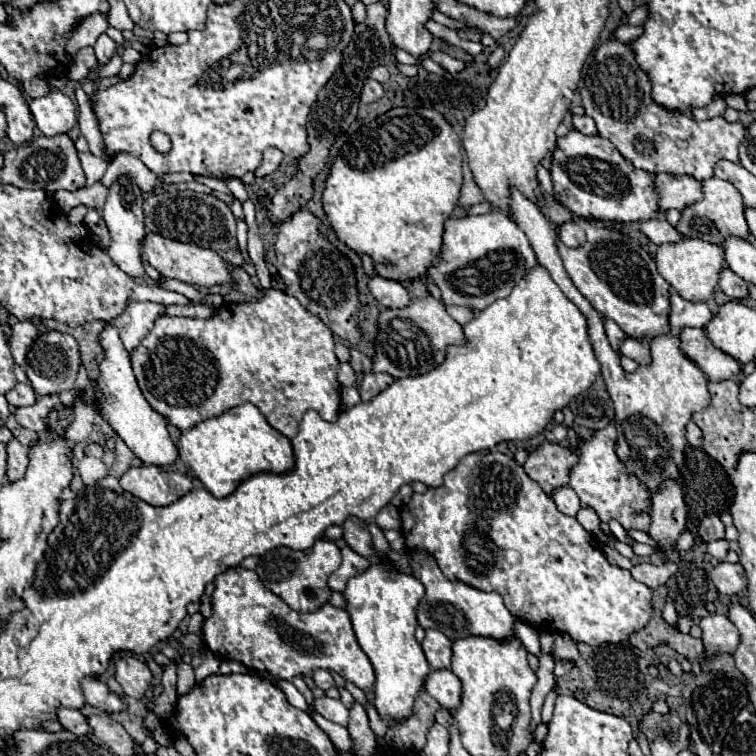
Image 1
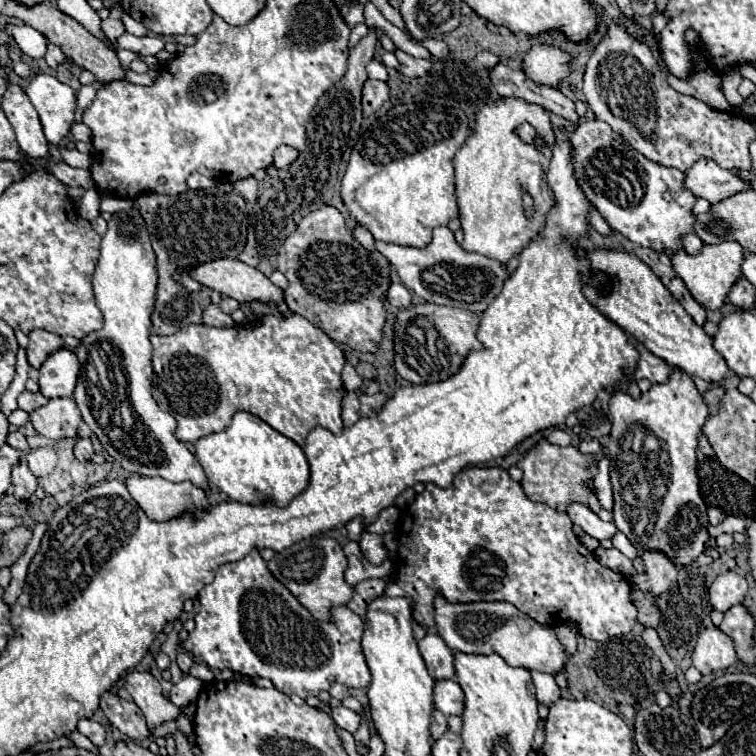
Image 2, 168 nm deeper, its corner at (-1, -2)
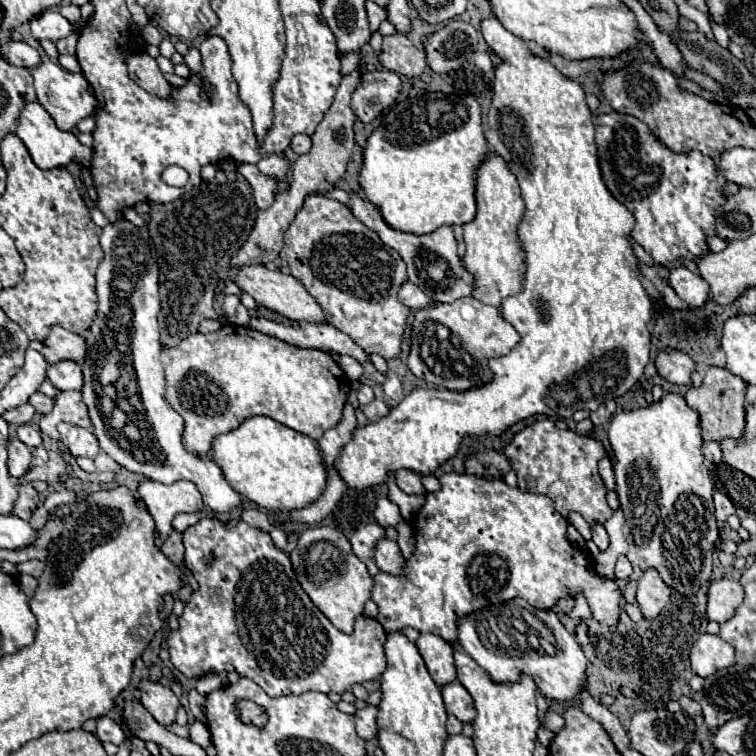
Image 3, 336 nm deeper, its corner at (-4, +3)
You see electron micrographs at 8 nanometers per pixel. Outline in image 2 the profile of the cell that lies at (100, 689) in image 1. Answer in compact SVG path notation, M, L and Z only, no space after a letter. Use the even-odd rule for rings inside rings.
M105 692L99 700L101 710L105 712L105 716L109 718L109 722L119 728L119 732L123 732L125 736L133 738L133 740L141 740L147 738L147 724L143 720L143 712L139 712L139 706L135 702L123 700L113 692Z

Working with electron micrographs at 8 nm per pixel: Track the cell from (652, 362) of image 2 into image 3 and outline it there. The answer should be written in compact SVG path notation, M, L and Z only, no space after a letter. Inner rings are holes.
M662 351L656 357L656 369L658 373L676 385L692 385L692 371L696 369L696 363L688 353L682 351Z

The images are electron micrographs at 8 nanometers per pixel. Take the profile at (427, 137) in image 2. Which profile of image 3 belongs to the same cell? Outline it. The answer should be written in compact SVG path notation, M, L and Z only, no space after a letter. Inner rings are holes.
M426 93L416 99L406 99L390 113L388 123L380 125L364 149L364 167L360 185L366 197L382 209L386 223L398 231L424 235L442 225L464 225L476 215L476 169L488 157L490 149L482 131L480 105L472 95Z

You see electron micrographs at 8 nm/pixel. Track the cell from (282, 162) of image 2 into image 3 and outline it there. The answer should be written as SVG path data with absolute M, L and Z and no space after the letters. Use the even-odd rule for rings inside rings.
M296 135L296 137L292 139L292 149L294 149L298 155L310 151L310 147L312 147L312 139L310 139L308 135Z

